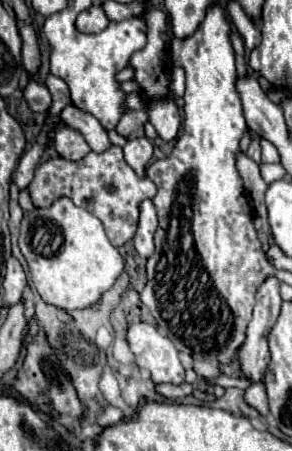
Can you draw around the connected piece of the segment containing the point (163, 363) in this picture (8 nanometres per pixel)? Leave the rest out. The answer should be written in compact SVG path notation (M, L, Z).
M133 323L127 329L127 341L137 357L137 365L151 373L153 383L181 385L185 369L175 345L149 323Z

